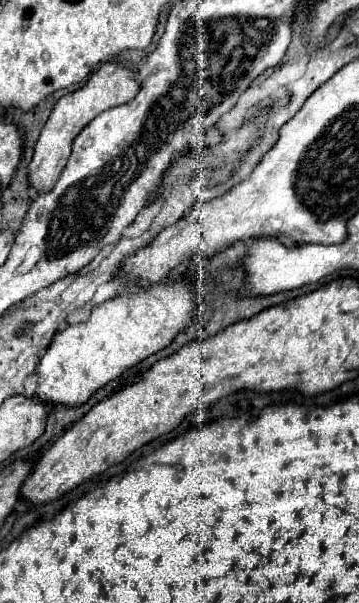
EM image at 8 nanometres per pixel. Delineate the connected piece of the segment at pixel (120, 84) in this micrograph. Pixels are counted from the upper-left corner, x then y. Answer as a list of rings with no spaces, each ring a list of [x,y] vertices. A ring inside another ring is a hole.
[[[113,61],[113,63],[101,65],[101,69],[95,75],[91,75],[91,79],[87,81],[85,87],[77,89],[75,93],[63,95],[55,103],[55,107],[39,135],[39,141],[35,145],[33,161],[29,165],[29,183],[35,189],[53,187],[53,183],[57,183],[57,175],[63,171],[63,167],[67,163],[71,143],[79,135],[79,131],[83,131],[83,127],[89,125],[99,113],[103,113],[111,107],[117,107],[121,103],[127,103],[133,97],[133,93],[137,93],[137,81],[135,81],[133,69],[121,65],[119,61]]]

